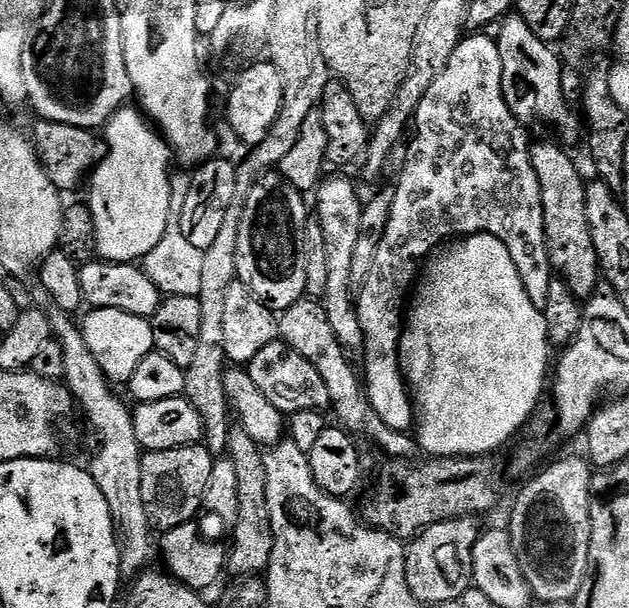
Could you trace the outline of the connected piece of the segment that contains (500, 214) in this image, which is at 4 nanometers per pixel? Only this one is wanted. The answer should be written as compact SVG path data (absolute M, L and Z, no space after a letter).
M474 32L469 36L463 37L456 48L456 52L452 52L452 60L448 60L439 69L436 80L432 80L428 92L420 100L417 110L414 111L412 130L415 130L414 139L411 140L410 147L406 150L406 159L402 162L402 175L398 178L398 186L395 185L393 187L392 216L388 220L388 228L384 228L384 236L380 240L380 248L376 248L376 260L372 260L372 272L368 272L368 280L361 286L360 293L356 298L360 328L364 332L362 350L364 355L366 354L366 378L364 374L366 395L372 404L372 408L376 408L376 416L380 416L380 420L384 420L384 424L388 424L388 428L403 432L409 431L414 425L414 403L398 363L398 345L402 339L404 307L407 305L408 295L411 293L412 287L415 285L420 273L419 266L423 259L435 253L443 244L449 243L459 236L467 234L491 234L499 238L508 248L508 252L512 256L512 264L516 264L516 272L520 272L520 280L524 284L524 292L528 294L528 300L532 300L532 304L536 304L540 308L544 306L545 301L548 300L548 288L552 279L550 257L548 256L546 237L544 236L544 208L540 200L540 180L536 180L536 172L532 168L532 160L530 159L532 142L531 139L526 139L527 127L519 122L518 117L510 111L506 98L502 94L500 48L495 39L489 38L483 32Z

